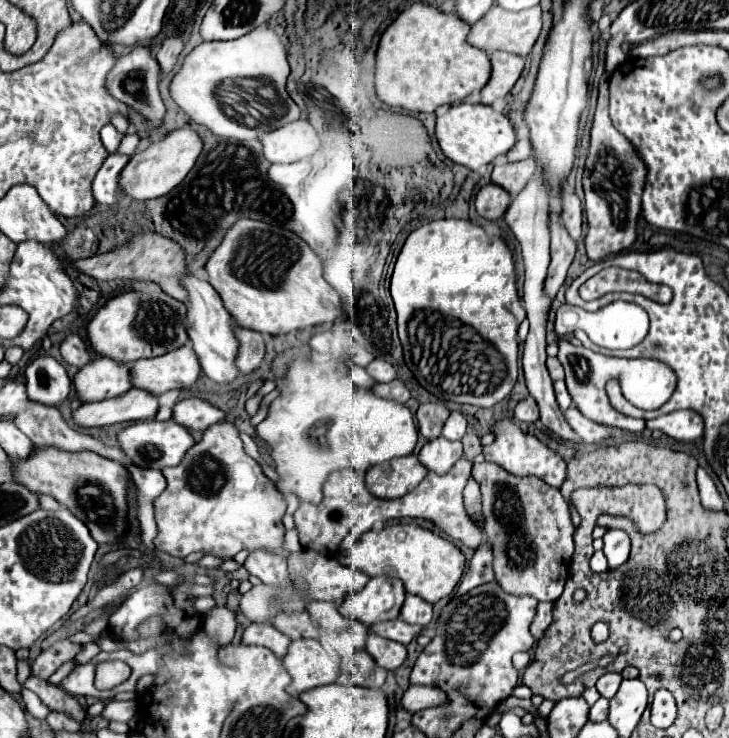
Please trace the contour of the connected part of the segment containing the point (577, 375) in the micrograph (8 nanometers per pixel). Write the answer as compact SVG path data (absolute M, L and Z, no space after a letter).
M560 339L558 347L560 347L558 359L560 359L560 363L564 365L564 371L566 371L566 387L570 391L572 401L576 403L576 407L580 409L580 413L584 417L588 417L590 421L596 421L596 423L602 423L602 425L610 425L610 427L618 427L618 429L624 429L624 431L632 431L632 433L638 433L638 431L646 429L644 421L618 413L610 405L610 401L606 397L606 391L604 391L606 381L612 379L618 373L624 373L622 365L620 365L622 363L620 357L606 357L606 355L588 351L584 347L574 347L566 339Z

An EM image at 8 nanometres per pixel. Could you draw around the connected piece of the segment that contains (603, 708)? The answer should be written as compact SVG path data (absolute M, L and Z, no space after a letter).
M600 697L592 707L590 707L590 719L592 721L602 721L608 717L608 701Z

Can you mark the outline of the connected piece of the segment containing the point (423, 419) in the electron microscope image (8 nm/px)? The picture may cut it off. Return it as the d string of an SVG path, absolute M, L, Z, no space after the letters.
M424 403L418 407L416 421L418 421L418 433L424 439L436 439L442 433L444 421L448 419L450 411L444 407L444 403Z

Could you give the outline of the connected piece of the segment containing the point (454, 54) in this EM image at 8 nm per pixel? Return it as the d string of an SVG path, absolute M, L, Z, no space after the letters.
M412 3L400 17L384 31L380 47L376 53L376 93L382 103L388 107L402 107L408 111L434 113L440 105L464 101L472 91L480 91L490 79L490 59L482 49L472 47L466 37L470 25L466 25L456 13L442 13L440 9L428 3Z

